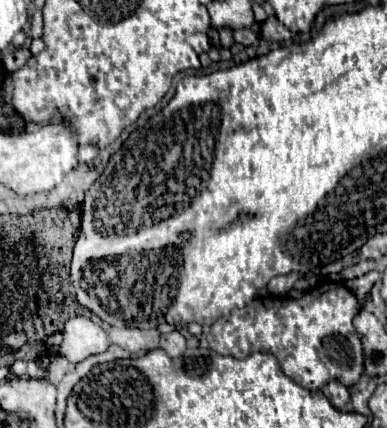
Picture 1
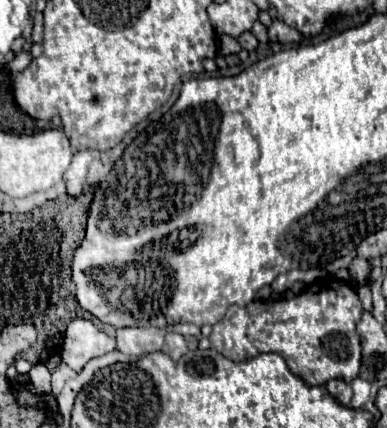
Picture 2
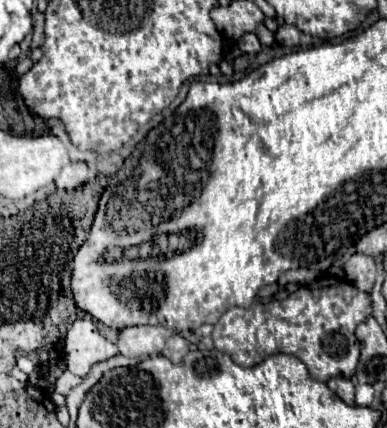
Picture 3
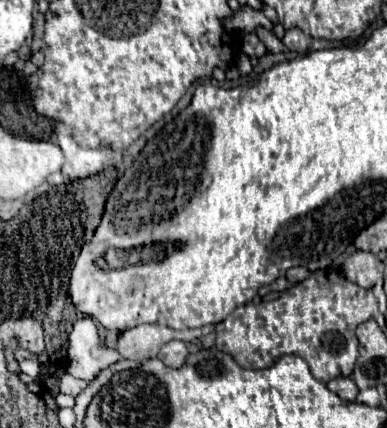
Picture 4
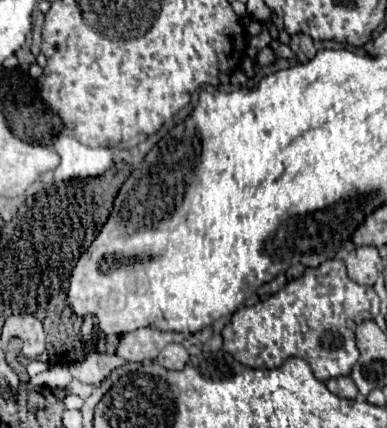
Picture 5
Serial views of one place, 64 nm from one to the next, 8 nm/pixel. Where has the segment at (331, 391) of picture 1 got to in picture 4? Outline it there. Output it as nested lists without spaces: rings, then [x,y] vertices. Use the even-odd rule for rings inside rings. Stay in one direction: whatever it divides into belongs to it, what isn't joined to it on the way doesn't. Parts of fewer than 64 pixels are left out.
[[[340,376],[340,378],[330,380],[326,386],[328,386],[332,392],[336,392],[342,400],[346,400],[346,402],[354,402],[354,400],[356,400],[358,388],[356,388],[356,384],[354,384],[352,378],[344,378],[344,376]]]

